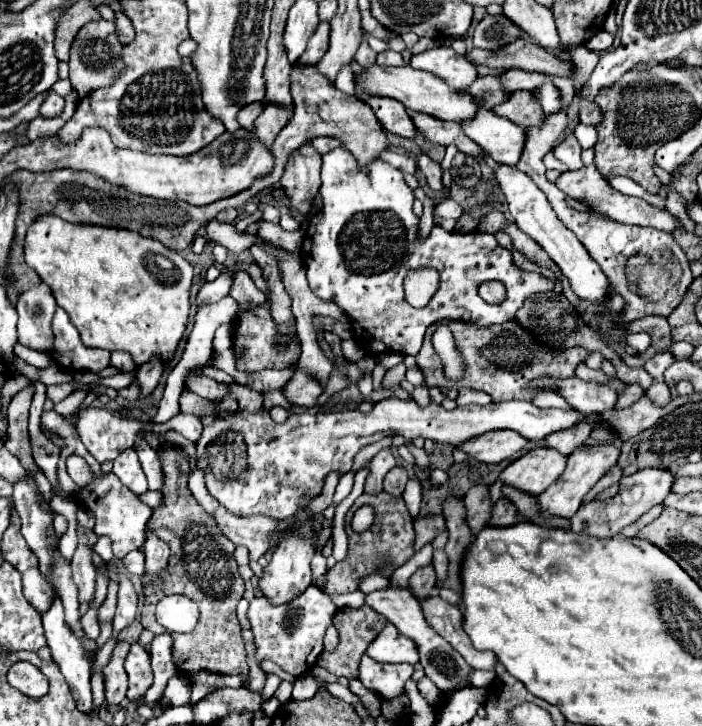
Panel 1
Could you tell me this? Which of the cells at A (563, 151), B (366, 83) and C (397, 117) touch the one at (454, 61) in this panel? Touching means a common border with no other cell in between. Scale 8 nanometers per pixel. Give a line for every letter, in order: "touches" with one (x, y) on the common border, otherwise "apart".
A: apart
B: touches (437, 76)
C: apart

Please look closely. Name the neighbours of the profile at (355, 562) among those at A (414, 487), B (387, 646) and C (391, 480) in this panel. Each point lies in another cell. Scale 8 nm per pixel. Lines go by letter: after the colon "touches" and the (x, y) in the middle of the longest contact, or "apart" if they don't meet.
A: touches (407, 508)
B: apart
C: touches (390, 494)

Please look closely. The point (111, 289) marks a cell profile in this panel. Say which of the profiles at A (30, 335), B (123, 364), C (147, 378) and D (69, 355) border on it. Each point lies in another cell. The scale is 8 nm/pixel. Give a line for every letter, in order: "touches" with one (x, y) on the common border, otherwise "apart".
A: touches (51, 291)
B: touches (128, 353)
C: touches (152, 359)
D: touches (79, 333)

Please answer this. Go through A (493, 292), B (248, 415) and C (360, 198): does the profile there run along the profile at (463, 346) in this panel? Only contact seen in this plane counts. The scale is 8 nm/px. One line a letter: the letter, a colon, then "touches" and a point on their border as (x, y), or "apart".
A: apart
B: touches (512, 399)
C: touches (476, 324)

